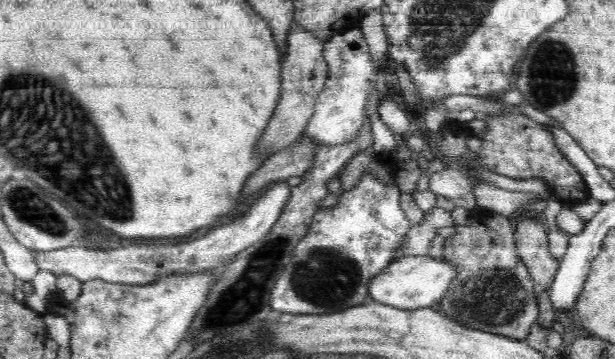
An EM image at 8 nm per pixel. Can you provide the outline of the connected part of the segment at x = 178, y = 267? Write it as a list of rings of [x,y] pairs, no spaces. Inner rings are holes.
[[[285,179],[274,181],[274,185],[253,202],[251,209],[244,211],[242,216],[234,218],[233,222],[171,246],[129,245],[114,249],[107,247],[97,249],[97,247],[83,247],[74,243],[73,246],[65,246],[57,250],[31,250],[31,252],[41,270],[50,270],[56,276],[70,274],[81,282],[101,278],[105,282],[143,286],[159,282],[169,274],[174,276],[205,274],[233,262],[236,254],[255,242],[263,240],[279,220],[289,196],[291,196],[291,187]]]

